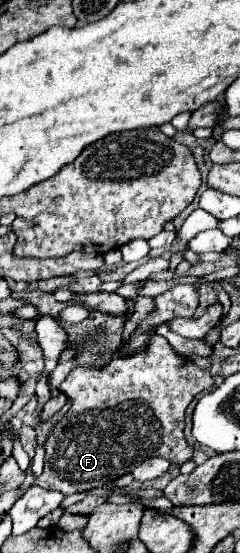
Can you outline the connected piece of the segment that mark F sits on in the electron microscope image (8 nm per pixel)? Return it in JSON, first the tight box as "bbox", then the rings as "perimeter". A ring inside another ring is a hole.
{"bbox":[35,334,213,496],"perimeter":[[[157,334],[149,338],[149,344],[143,350],[111,360],[111,364],[101,370],[81,366],[71,370],[71,374],[59,386],[59,392],[69,396],[73,406],[67,416],[55,424],[51,436],[47,438],[45,468],[35,484],[45,490],[59,490],[65,496],[71,496],[85,490],[105,488],[119,476],[133,472],[145,458],[151,456],[161,456],[177,464],[191,460],[193,448],[183,438],[185,408],[197,394],[209,390],[211,384],[213,376],[209,370],[201,370],[197,364],[177,356],[167,338]]]}

